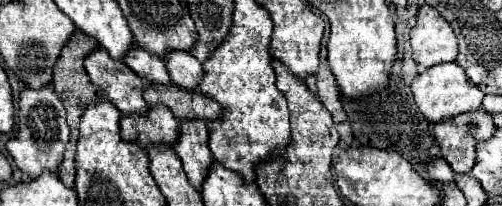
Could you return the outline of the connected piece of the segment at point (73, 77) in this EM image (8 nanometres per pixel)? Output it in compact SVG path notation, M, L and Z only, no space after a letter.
M78 32L70 38L70 42L64 46L56 66L54 66L54 80L52 80L52 86L56 90L56 96L64 102L64 108L66 108L66 120L68 120L68 126L70 126L70 142L66 146L66 152L64 152L64 160L60 164L60 180L64 182L64 186L68 188L74 188L74 154L76 154L76 142L78 142L78 124L80 124L80 118L84 114L84 110L88 108L88 104L96 104L102 100L102 90L96 88L86 70L84 70L84 60L88 58L88 54L92 54L94 50L98 50L98 42L94 42L92 38L88 38L86 34Z

